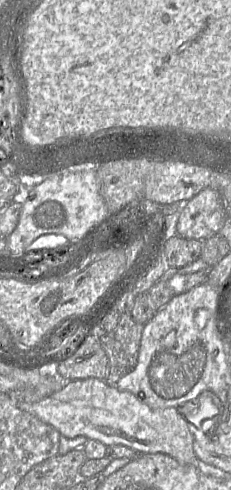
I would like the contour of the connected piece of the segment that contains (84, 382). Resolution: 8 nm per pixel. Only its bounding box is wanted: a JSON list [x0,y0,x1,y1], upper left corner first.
[17,378,201,467]

